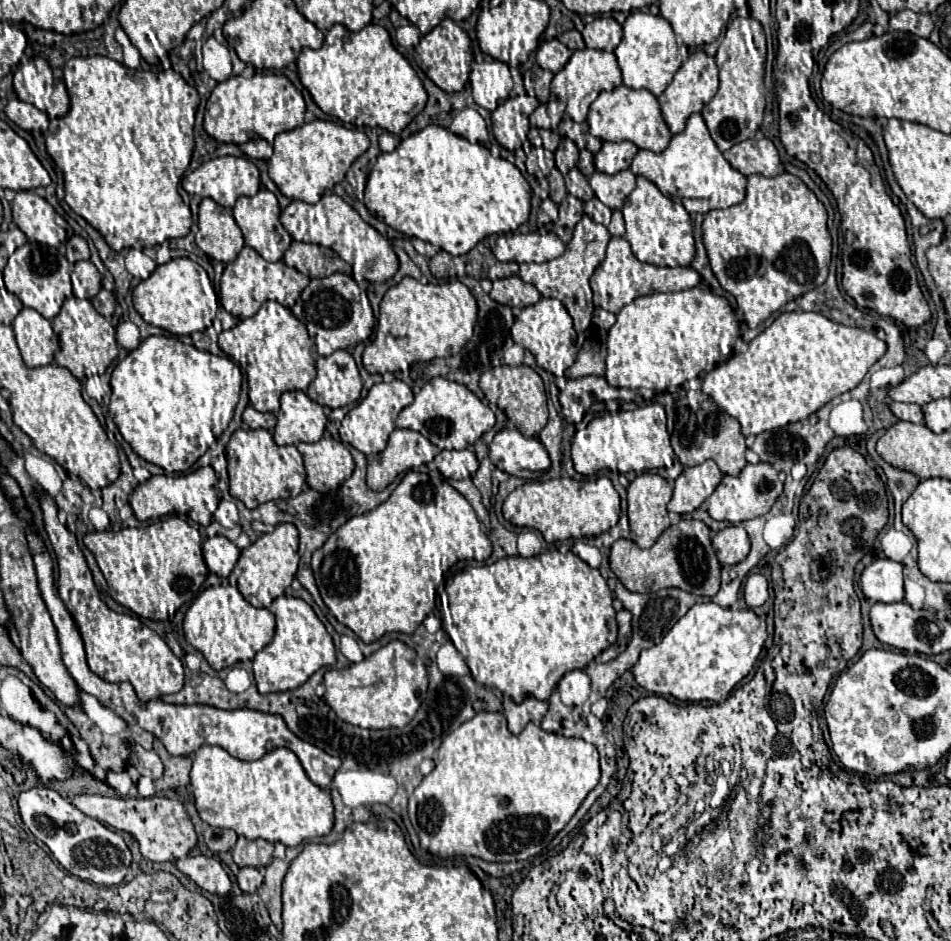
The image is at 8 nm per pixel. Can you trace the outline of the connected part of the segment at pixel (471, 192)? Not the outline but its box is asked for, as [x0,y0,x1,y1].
[364,125,530,255]

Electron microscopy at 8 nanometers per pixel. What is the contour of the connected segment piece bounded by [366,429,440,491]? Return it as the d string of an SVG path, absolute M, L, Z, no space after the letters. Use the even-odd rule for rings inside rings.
M394 429L388 447L368 463L366 483L372 491L386 489L398 475L430 463L440 453L434 443L410 429Z

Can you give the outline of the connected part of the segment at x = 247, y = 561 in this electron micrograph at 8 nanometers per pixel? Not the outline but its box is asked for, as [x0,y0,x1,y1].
[234,523,298,607]

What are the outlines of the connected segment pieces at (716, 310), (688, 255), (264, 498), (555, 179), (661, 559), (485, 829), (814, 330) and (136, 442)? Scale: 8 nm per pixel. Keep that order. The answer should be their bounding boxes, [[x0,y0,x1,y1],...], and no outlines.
[[606,288,740,391],[622,177,696,267],[226,429,306,509],[547,167,568,203],[608,519,722,597],[408,713,600,863],[702,313,886,437],[110,335,242,473]]

